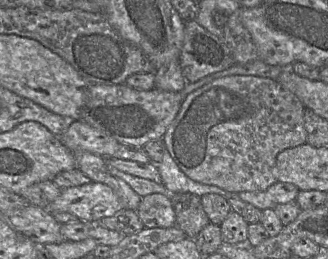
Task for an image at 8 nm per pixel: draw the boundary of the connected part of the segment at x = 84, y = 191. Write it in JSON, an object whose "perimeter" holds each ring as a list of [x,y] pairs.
{"perimeter":[[[90,182],[86,185],[62,189],[60,196],[44,210],[50,214],[71,213],[83,222],[99,224],[102,219],[111,217],[122,209],[124,209],[123,202],[111,187],[99,182]]]}

